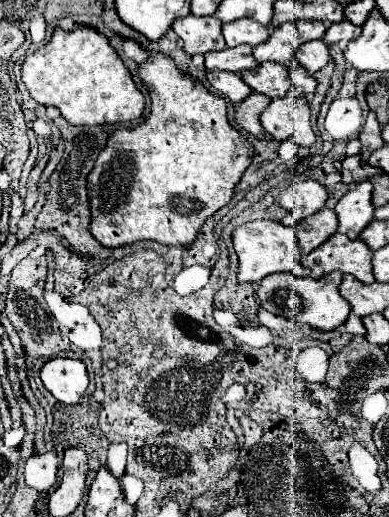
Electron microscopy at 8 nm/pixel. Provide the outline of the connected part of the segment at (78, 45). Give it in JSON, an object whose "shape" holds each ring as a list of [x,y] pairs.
{"shape":[[[74,24],[72,30],[56,28],[50,42],[30,54],[22,64],[22,82],[26,84],[30,96],[42,106],[56,106],[62,116],[74,126],[100,126],[100,124],[116,124],[116,122],[132,122],[138,120],[144,112],[144,96],[136,88],[128,68],[116,54],[116,50],[108,44],[108,38],[96,32],[90,26]]]}

